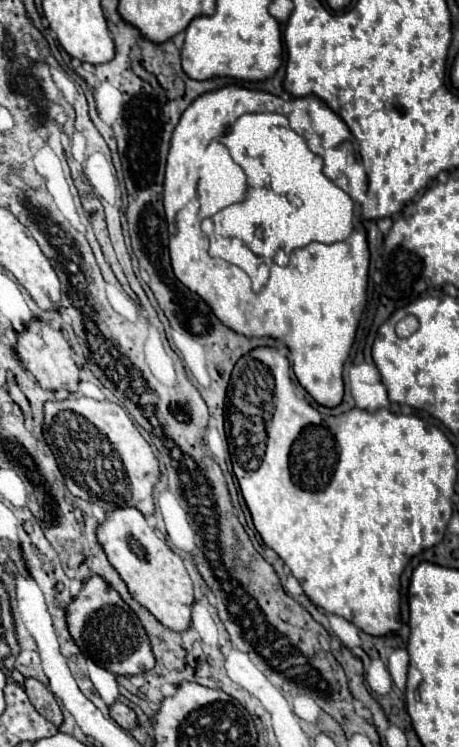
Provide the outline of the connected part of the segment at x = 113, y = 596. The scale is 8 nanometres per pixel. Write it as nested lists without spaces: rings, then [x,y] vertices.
[[[93,576],[83,584],[79,598],[69,604],[67,624],[83,656],[91,658],[97,666],[113,674],[133,676],[155,666],[155,658],[149,650],[149,638],[139,618],[133,614],[133,610],[129,610],[129,606],[125,606],[121,596],[101,576]]]

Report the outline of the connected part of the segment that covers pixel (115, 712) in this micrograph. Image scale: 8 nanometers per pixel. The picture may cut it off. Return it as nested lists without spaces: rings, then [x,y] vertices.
[[[119,700],[109,706],[109,714],[111,714],[111,718],[113,718],[123,730],[131,730],[133,726],[137,726],[137,716],[135,716],[135,712],[133,712],[127,704],[123,704],[123,702],[119,702]]]

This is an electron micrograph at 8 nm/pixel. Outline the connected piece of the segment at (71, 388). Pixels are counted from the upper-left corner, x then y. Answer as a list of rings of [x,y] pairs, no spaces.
[[[31,320],[23,332],[17,334],[17,342],[15,342],[15,352],[19,356],[19,362],[25,370],[29,370],[37,382],[45,388],[45,390],[67,390],[67,392],[75,392],[77,390],[77,382],[79,382],[79,366],[73,362],[71,354],[71,346],[67,344],[67,340],[63,338],[61,332],[53,330],[47,322],[43,320]]]

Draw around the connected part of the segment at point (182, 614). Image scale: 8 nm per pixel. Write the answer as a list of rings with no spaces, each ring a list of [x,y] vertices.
[[[125,506],[125,508],[115,508],[115,510],[107,512],[105,520],[99,522],[99,526],[97,526],[97,540],[103,546],[105,556],[111,562],[111,566],[119,572],[119,576],[127,584],[131,596],[141,606],[145,606],[163,626],[167,626],[167,628],[171,628],[175,632],[181,632],[181,630],[185,630],[189,626],[189,622],[191,622],[191,610],[189,608],[191,608],[191,604],[195,600],[191,578],[185,572],[183,560],[167,546],[167,542],[163,538],[157,538],[157,532],[147,524],[145,516],[137,508]]]

